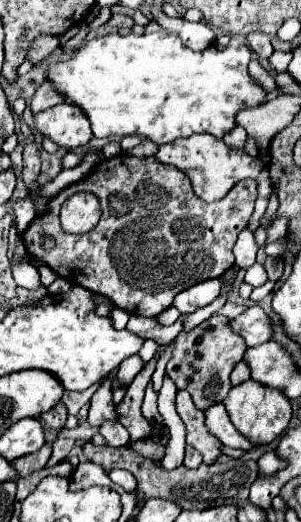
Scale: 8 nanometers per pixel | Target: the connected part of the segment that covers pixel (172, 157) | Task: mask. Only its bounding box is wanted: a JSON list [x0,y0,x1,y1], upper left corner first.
[155,134,273,230]

